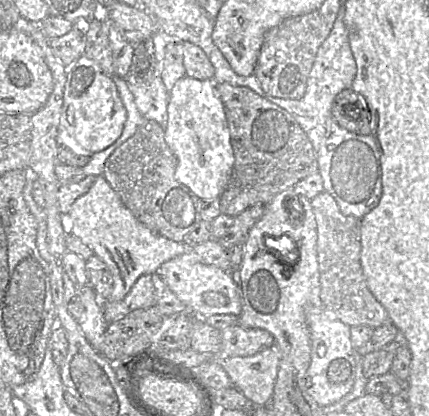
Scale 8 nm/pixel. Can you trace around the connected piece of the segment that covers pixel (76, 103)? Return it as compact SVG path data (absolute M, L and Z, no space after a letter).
M84 54L67 68L60 115L61 127L86 151L100 152L119 138L126 122L126 109L113 81L114 75L104 73L97 62Z

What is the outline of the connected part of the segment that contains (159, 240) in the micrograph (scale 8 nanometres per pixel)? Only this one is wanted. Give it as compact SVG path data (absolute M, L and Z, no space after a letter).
M102 175L86 194L76 199L65 217L69 232L86 244L111 272L113 290L105 302L122 300L141 275L156 273L164 262L189 250L183 242L160 236L138 221Z

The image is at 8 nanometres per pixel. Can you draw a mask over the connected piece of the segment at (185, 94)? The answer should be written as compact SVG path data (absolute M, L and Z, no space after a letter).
M179 79L169 92L165 141L177 160L175 178L200 199L217 199L225 190L234 165L234 153L224 105L213 80Z

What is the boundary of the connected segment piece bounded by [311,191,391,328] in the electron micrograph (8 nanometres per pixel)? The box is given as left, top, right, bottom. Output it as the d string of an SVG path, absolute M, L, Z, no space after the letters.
M322 191L311 200L317 224L317 259L320 275L320 300L325 311L349 327L365 325L371 328L390 323L390 318L382 304L369 290L360 263L360 219L346 216L340 211L334 198Z

